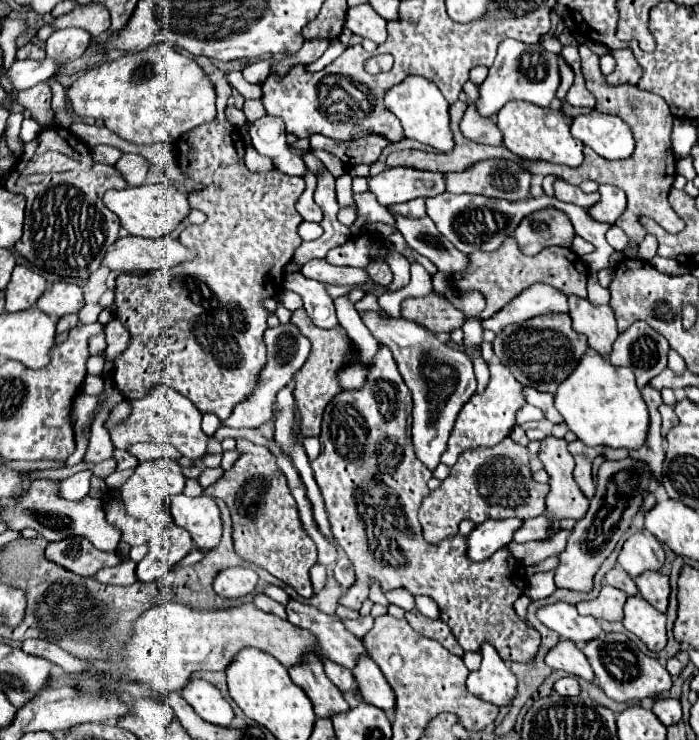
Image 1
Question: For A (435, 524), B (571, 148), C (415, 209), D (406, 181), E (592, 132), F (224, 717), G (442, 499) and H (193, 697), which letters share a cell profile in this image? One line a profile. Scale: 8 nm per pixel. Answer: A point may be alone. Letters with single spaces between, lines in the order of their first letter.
A G
B
C
D
E
F H

